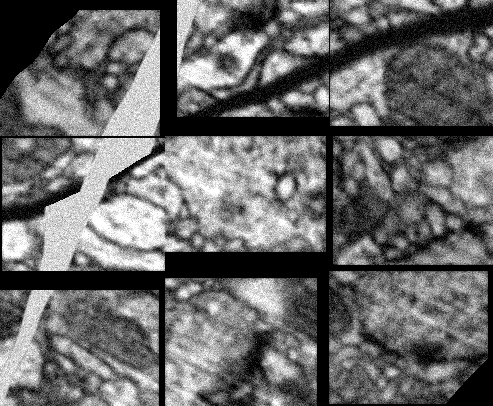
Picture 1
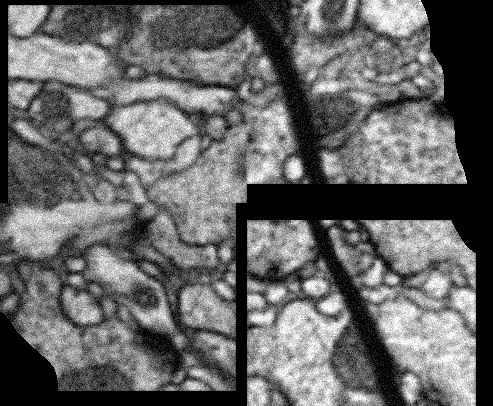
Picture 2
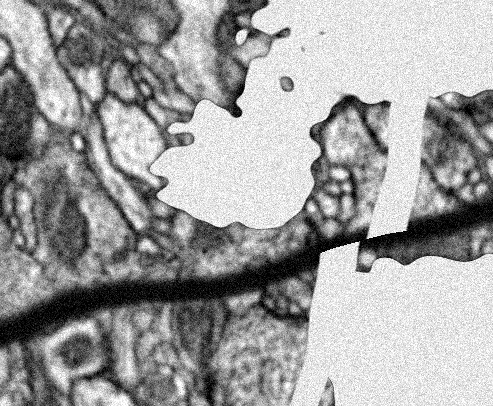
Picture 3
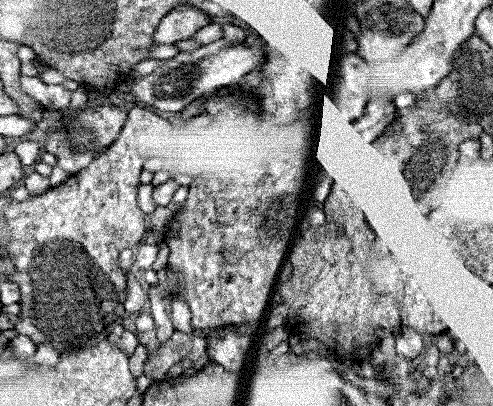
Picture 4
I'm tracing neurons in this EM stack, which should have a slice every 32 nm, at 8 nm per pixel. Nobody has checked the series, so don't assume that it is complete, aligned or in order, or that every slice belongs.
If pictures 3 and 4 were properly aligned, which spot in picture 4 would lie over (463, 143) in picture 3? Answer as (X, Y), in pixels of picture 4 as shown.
(57, 135)

